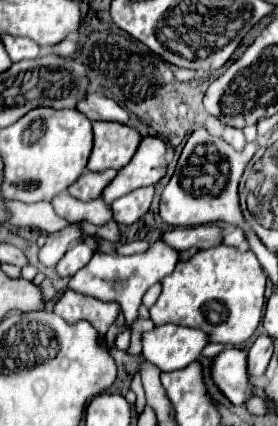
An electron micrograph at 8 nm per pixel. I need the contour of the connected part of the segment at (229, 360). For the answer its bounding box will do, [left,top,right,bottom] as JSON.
[211,348,249,404]

